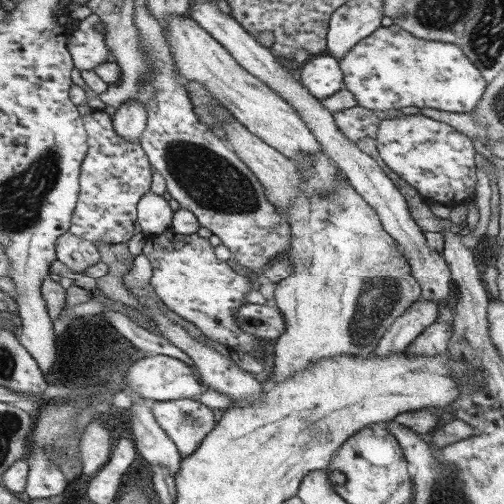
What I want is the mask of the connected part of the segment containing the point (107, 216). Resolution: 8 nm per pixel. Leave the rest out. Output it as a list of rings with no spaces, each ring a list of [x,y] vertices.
[[[102,109],[87,110],[84,115],[84,126],[88,132],[88,153],[82,163],[80,174],[80,196],[76,210],[72,213],[70,231],[79,237],[88,239],[92,244],[98,241],[103,244],[120,244],[136,236],[139,223],[139,201],[148,194],[152,184],[152,166],[140,142],[131,142],[120,136],[114,127],[114,117]]]

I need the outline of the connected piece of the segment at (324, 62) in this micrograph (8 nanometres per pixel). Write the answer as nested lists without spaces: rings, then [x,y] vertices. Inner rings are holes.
[[[326,53],[324,56],[306,57],[299,78],[308,92],[318,99],[328,99],[336,95],[342,86],[338,59]]]

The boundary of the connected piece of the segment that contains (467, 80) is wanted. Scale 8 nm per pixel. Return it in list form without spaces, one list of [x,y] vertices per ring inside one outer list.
[[[397,25],[380,26],[366,38],[352,46],[341,60],[346,90],[353,92],[361,107],[370,110],[394,110],[394,108],[436,108],[446,112],[470,112],[478,106],[487,90],[487,82],[474,63],[456,43],[424,40]]]

